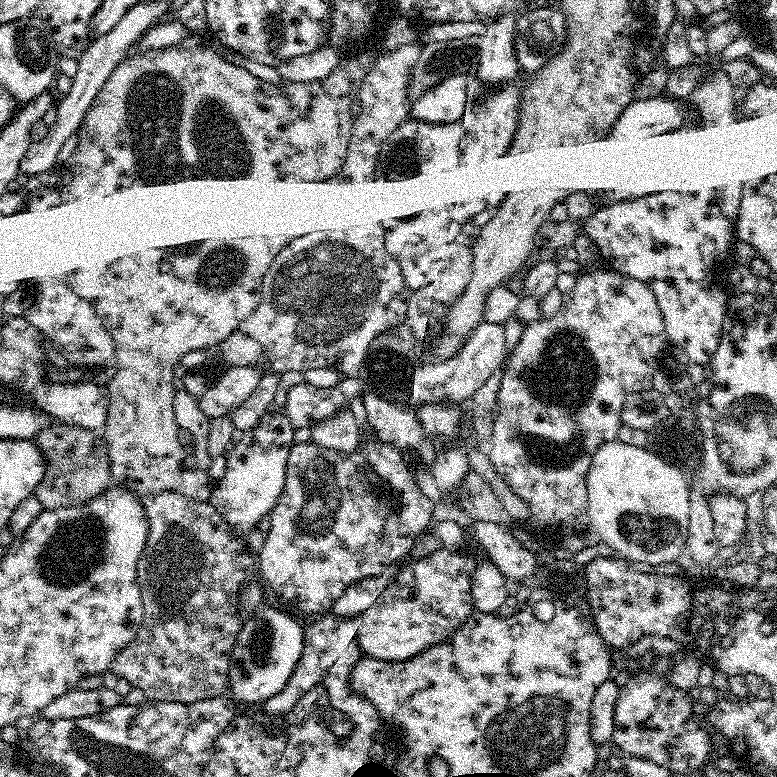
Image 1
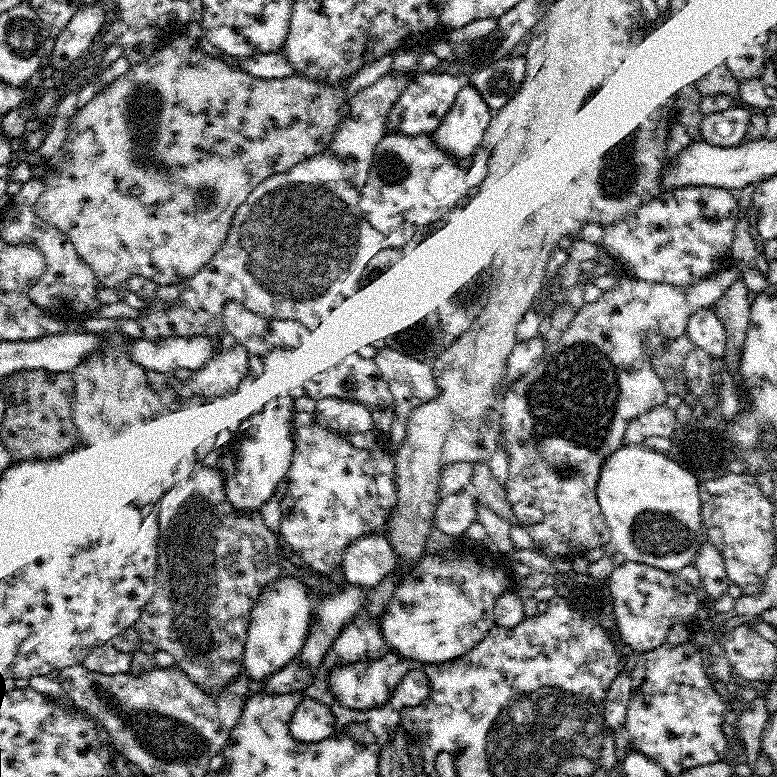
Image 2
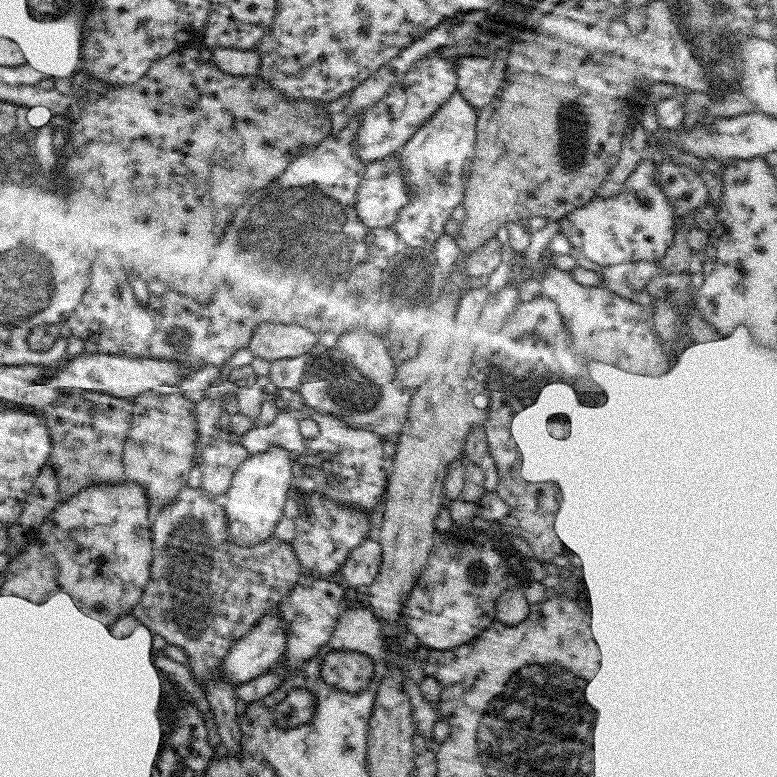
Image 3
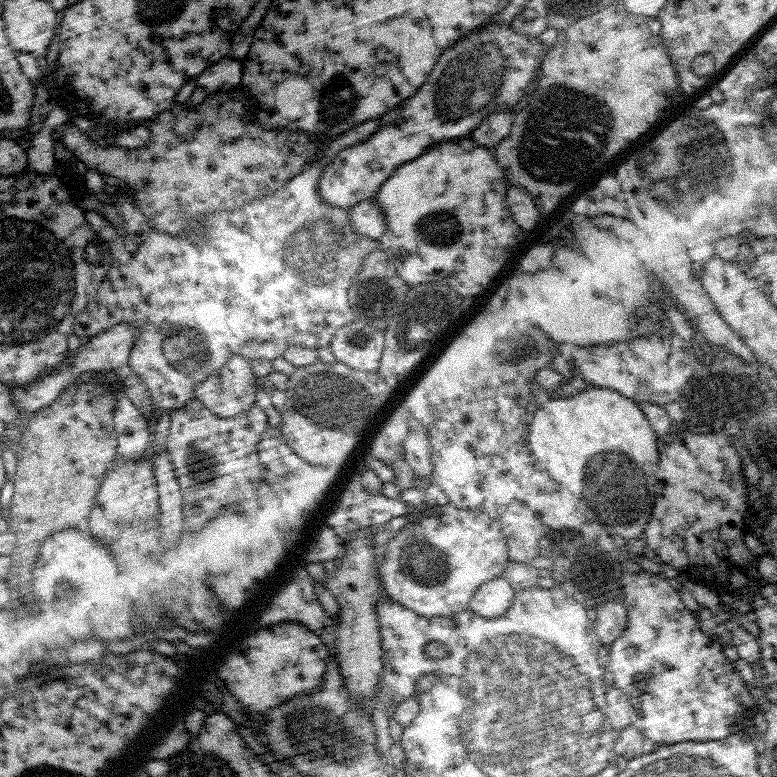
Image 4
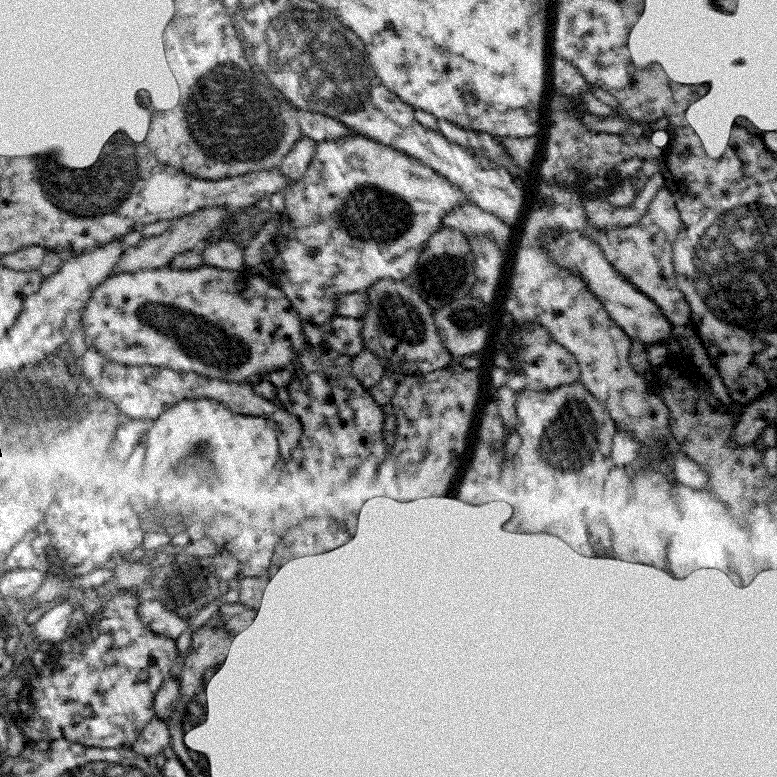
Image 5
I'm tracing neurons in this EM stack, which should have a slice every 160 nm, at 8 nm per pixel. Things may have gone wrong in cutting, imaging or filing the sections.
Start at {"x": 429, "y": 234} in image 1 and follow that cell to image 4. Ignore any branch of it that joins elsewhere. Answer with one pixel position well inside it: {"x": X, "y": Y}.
{"x": 370, "y": 222}

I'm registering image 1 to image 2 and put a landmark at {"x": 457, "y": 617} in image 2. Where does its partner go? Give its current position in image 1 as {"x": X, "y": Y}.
{"x": 442, "y": 608}

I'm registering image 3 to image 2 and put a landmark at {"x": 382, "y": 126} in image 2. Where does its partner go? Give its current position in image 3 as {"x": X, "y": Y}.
{"x": 378, "y": 126}

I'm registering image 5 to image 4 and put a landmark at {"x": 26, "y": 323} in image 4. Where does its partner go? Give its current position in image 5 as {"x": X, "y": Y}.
{"x": 743, "y": 313}

